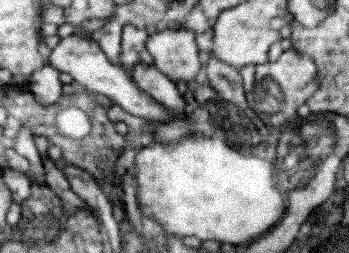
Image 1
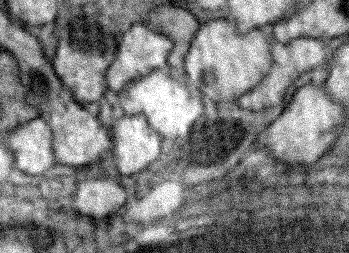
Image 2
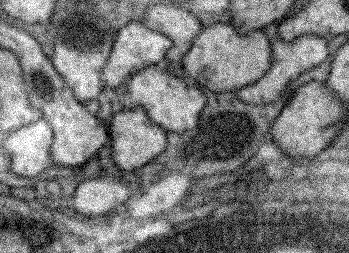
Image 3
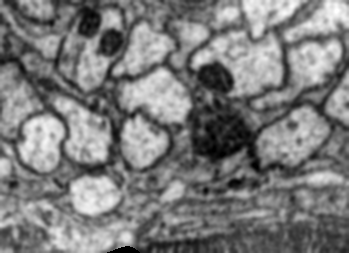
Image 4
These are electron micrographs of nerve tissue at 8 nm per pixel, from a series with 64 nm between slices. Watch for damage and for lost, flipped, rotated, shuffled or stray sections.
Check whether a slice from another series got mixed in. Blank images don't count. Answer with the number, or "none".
1

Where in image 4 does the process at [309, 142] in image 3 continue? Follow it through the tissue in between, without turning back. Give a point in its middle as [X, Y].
[293, 140]

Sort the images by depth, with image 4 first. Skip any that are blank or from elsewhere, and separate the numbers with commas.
4, 2, 3

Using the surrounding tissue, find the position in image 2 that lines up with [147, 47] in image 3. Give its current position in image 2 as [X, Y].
[150, 51]

